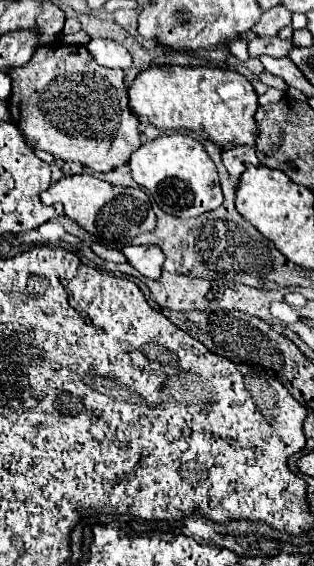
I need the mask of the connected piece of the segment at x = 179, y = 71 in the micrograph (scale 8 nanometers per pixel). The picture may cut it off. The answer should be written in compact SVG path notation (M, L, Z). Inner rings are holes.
M163 65L141 71L127 89L129 109L153 123L161 131L187 129L219 147L255 145L257 125L253 113L257 111L257 93L253 85L239 73L219 67L179 67Z

